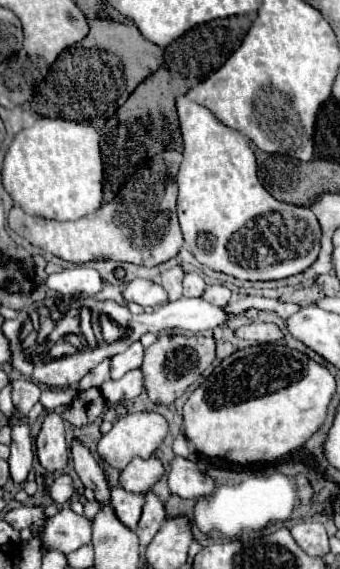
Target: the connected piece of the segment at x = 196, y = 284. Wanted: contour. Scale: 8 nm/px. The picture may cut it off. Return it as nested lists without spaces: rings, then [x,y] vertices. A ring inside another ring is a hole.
[[[187,273],[183,281],[183,297],[201,297],[207,283],[199,273]]]

